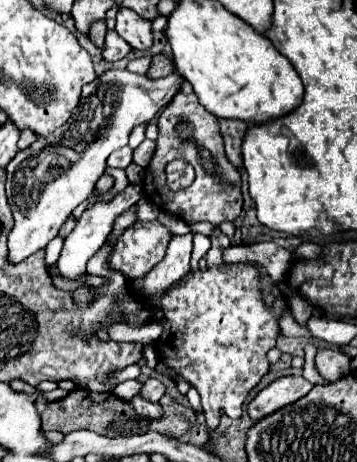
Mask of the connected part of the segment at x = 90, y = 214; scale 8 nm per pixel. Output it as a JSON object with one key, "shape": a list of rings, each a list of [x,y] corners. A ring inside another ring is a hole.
{"shape":[[[129,184],[121,194],[115,196],[113,202],[107,202],[107,204],[105,204],[105,202],[97,202],[93,208],[87,208],[87,210],[83,212],[81,220],[77,222],[77,226],[73,228],[73,232],[65,238],[61,256],[59,256],[59,260],[57,260],[57,270],[59,270],[59,274],[65,276],[65,278],[69,278],[69,280],[75,280],[77,276],[83,276],[89,258],[107,242],[107,236],[109,236],[111,230],[113,230],[115,218],[121,216],[121,212],[125,212],[125,210],[131,208],[133,204],[137,204],[141,196],[143,196],[141,184]]]}

